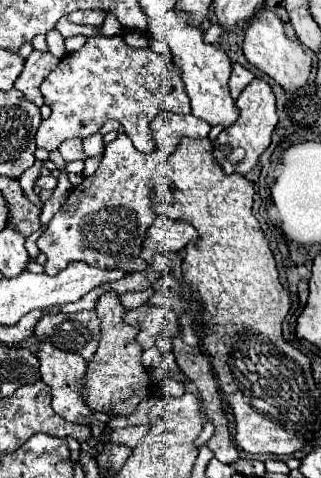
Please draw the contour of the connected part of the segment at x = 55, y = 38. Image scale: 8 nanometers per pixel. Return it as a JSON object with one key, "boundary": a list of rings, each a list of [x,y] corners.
{"boundary":[[[52,29],[50,33],[46,33],[46,39],[48,39],[48,51],[56,57],[64,57],[66,55],[66,47],[64,47],[64,37]]]}

